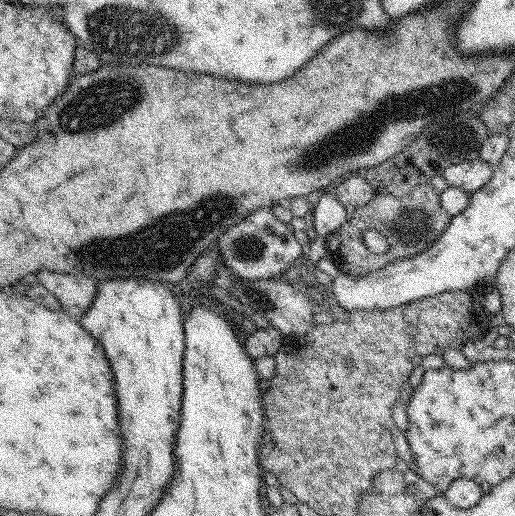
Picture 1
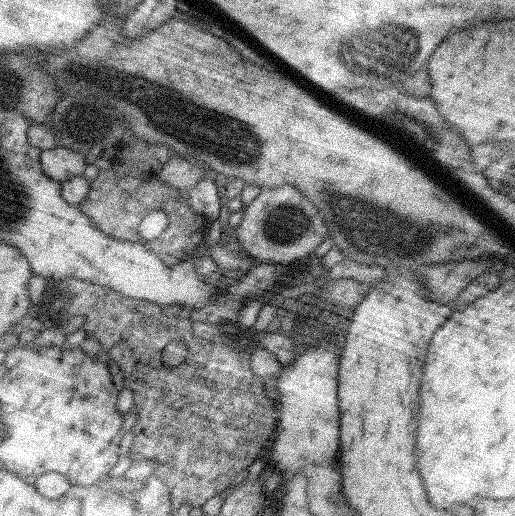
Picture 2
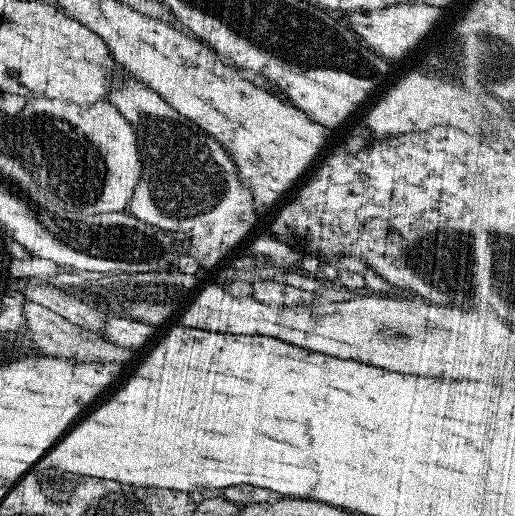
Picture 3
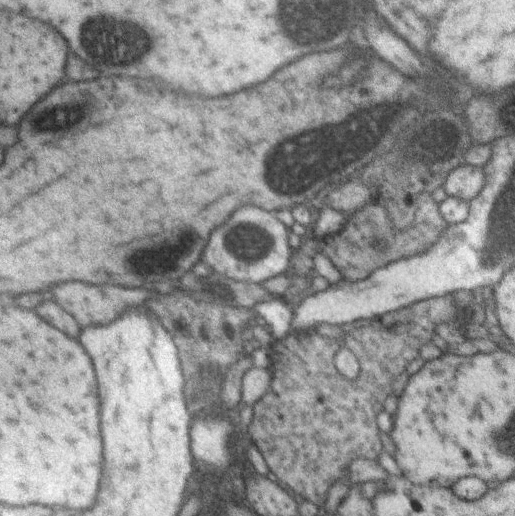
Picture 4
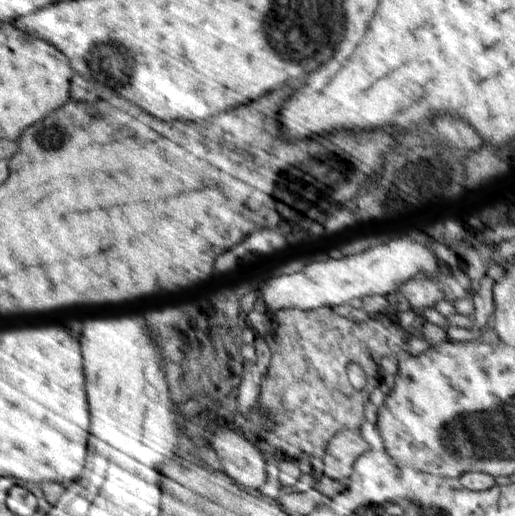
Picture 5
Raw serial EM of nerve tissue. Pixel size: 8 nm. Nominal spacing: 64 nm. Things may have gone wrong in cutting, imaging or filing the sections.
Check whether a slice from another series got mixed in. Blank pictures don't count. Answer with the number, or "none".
3

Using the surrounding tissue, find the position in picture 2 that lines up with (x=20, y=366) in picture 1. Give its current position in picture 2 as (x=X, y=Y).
(x=507, y=352)

